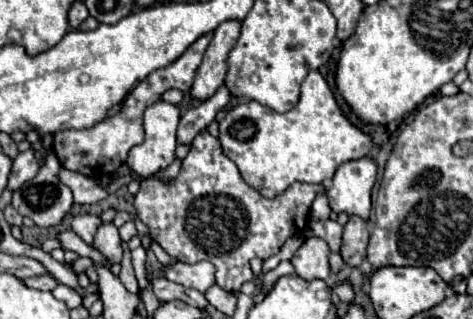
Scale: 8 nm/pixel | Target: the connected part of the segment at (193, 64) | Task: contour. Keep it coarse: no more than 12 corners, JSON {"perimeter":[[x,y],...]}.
{"perimeter":[[211,34],[135,86],[119,114],[55,132],[61,166],[109,176],[143,142],[143,110],[187,92]]}

